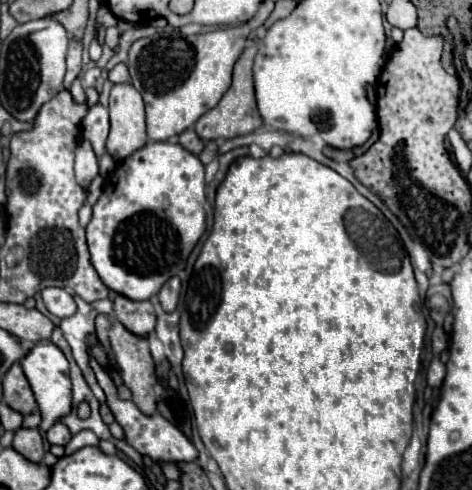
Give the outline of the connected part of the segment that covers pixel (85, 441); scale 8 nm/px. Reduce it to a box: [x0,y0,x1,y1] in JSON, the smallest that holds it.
[65,431,98,455]

